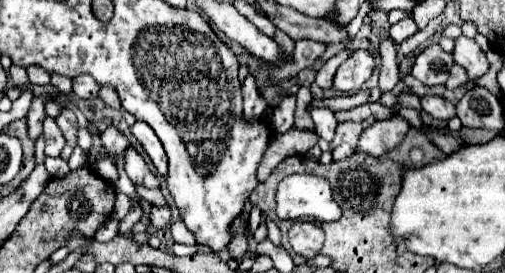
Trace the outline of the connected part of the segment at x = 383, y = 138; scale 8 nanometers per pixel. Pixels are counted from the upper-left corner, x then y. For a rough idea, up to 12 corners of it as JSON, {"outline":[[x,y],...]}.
{"outline":[[399,115],[363,129],[355,151],[379,157],[397,147],[409,123]]}

